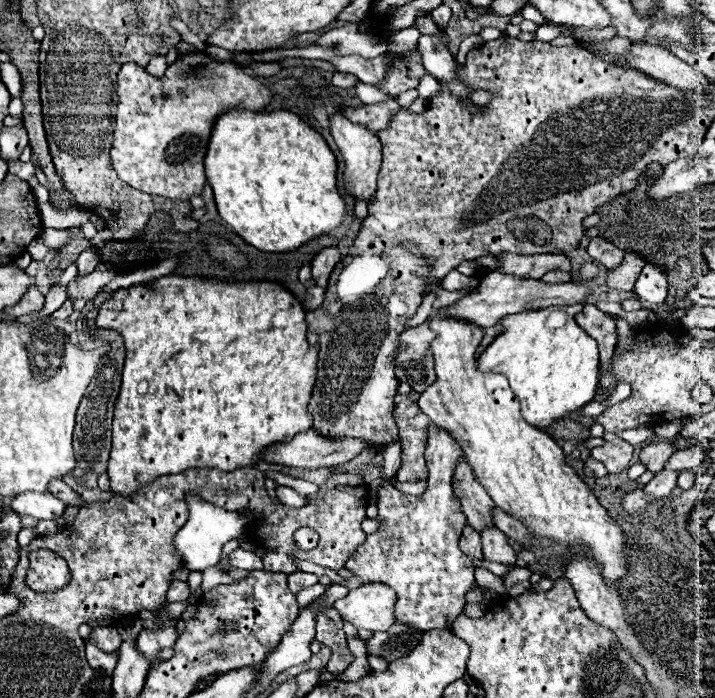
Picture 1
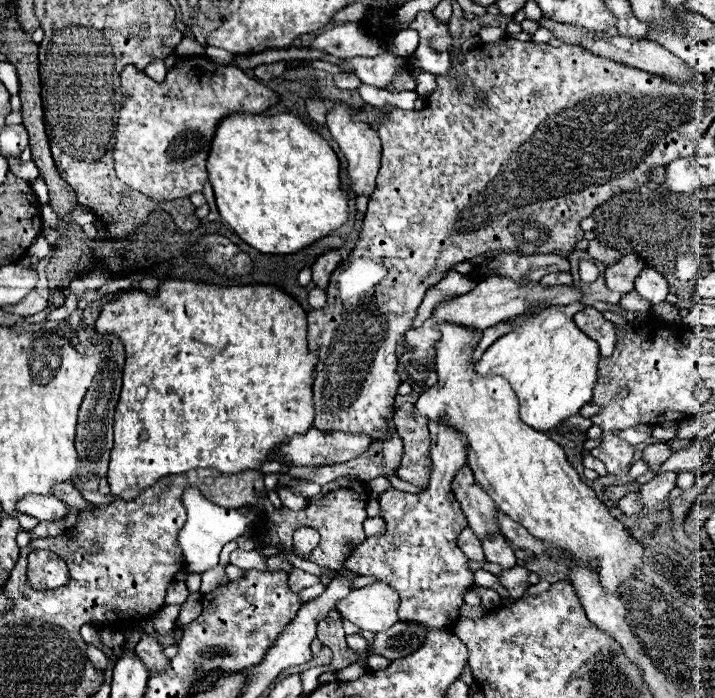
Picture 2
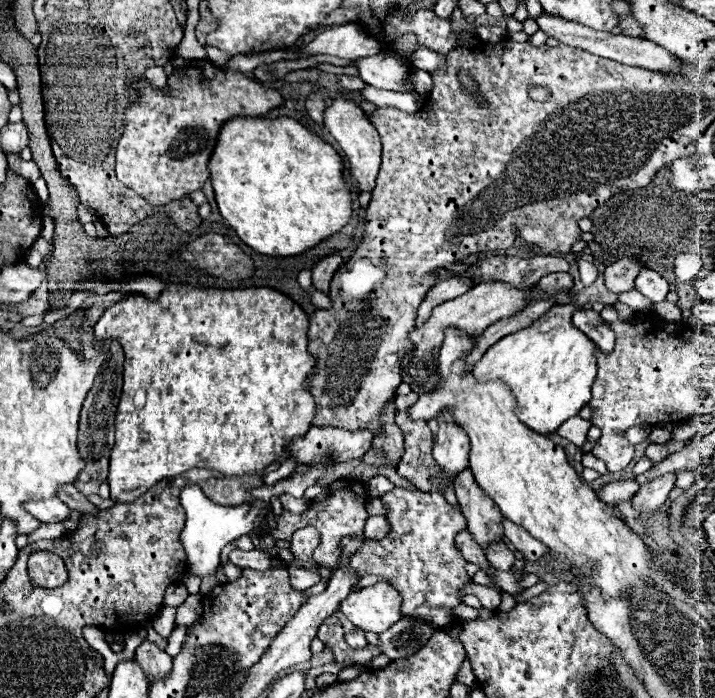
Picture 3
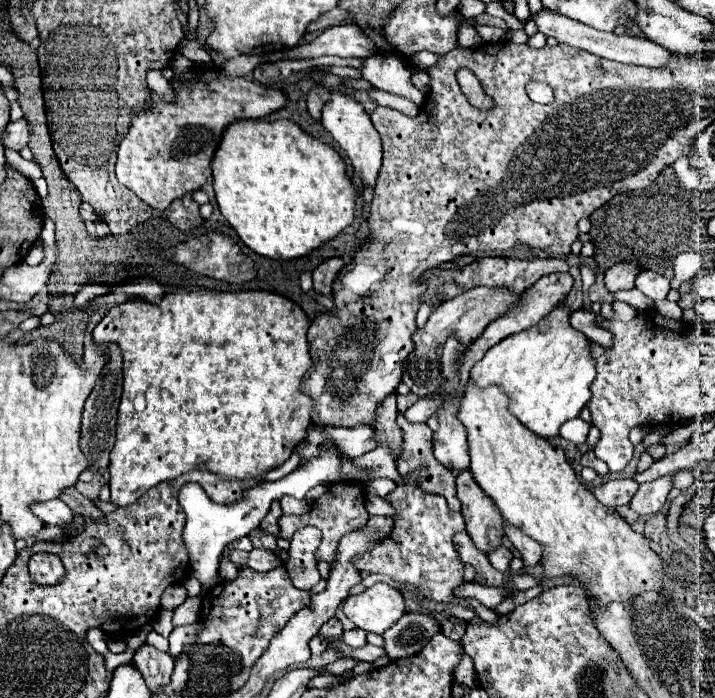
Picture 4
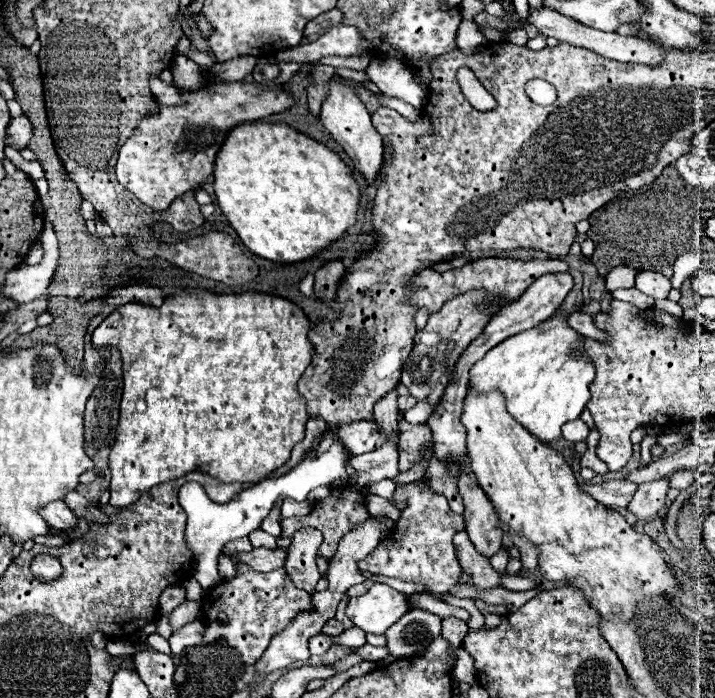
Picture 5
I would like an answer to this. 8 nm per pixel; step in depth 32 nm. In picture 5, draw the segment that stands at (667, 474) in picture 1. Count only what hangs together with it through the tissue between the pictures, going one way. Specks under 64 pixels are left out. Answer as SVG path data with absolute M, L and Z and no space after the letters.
M660 478L656 482L640 484L634 498L632 498L632 502L628 504L628 510L634 512L638 516L638 520L652 518L664 508L668 490L670 490L668 478Z

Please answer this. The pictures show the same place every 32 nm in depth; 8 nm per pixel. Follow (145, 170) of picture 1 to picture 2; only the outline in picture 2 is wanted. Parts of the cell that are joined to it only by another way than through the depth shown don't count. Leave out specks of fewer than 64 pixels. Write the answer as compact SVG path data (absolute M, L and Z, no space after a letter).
M184 56L168 70L164 82L154 82L132 64L124 66L120 74L120 94L122 106L112 150L114 168L122 182L142 194L148 194L152 200L176 200L202 192L202 186L208 180L206 158L210 152L210 138L214 138L218 122L232 112L260 114L278 102L278 96L270 88L246 76L240 68L232 64L216 64L208 56Z

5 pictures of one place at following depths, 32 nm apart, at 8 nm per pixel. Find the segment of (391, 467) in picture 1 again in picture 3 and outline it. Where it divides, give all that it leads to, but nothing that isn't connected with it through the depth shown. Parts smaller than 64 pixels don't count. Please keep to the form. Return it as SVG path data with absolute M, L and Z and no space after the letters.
M390 402L382 414L382 430L384 430L384 454L392 466L398 466L402 458L402 434L400 428L394 424L394 402Z

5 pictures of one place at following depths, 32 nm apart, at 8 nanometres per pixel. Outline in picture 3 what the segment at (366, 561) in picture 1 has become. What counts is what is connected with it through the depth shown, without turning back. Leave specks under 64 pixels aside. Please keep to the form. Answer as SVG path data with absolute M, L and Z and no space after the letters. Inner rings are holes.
M442 412L440 418L428 422L432 430L432 456L436 466L446 474L446 480L452 480L462 468L468 466L468 436L460 430L448 412ZM434 480L434 486L430 492L420 490L406 490L394 488L382 496L382 504L386 506L386 520L390 522L390 532L376 540L366 540L364 546L350 558L350 568L358 574L376 574L388 578L388 582L400 592L402 596L401 617L415 617L426 620L430 626L444 628L452 620L456 620L454 610L462 604L460 590L472 582L472 578L466 574L466 560L460 554L460 550L454 544L454 538L458 532L466 528L466 518L462 516L458 506L450 506L444 498L444 490L438 490L442 480Z

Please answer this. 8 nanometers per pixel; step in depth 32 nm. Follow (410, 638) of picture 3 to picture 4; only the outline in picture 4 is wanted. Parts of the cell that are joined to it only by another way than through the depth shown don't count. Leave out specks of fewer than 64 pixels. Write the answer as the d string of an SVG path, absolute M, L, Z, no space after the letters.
M404 614L396 626L388 628L382 638L384 638L384 650L386 656L396 660L396 658L406 658L418 654L432 638L432 634L438 632L438 624L432 622L432 618L424 614Z

